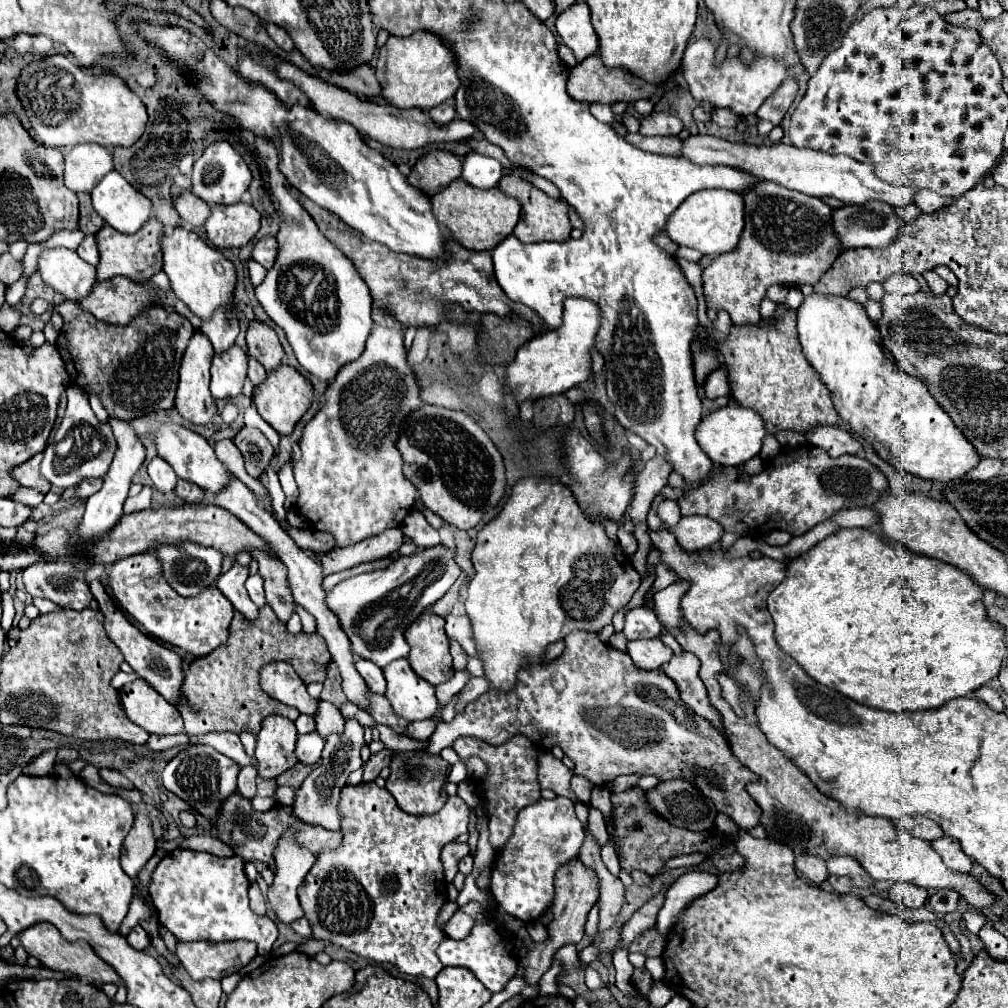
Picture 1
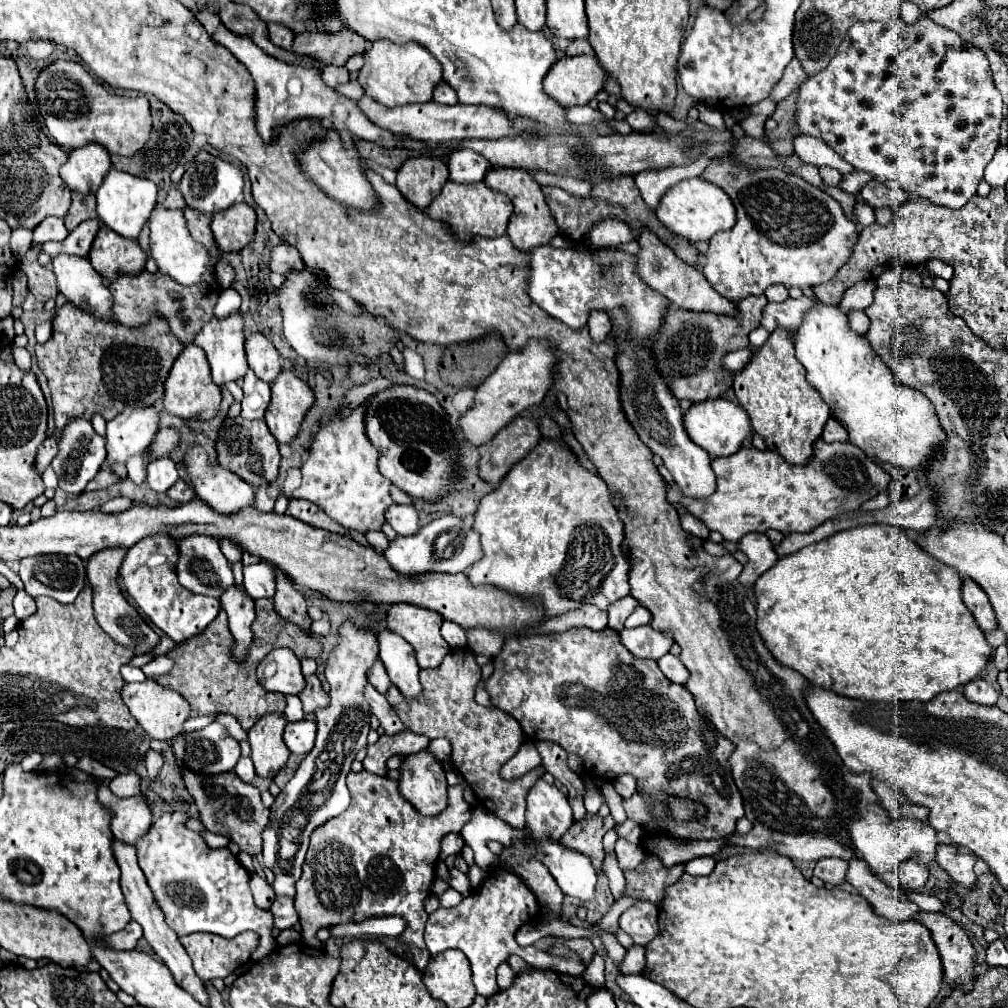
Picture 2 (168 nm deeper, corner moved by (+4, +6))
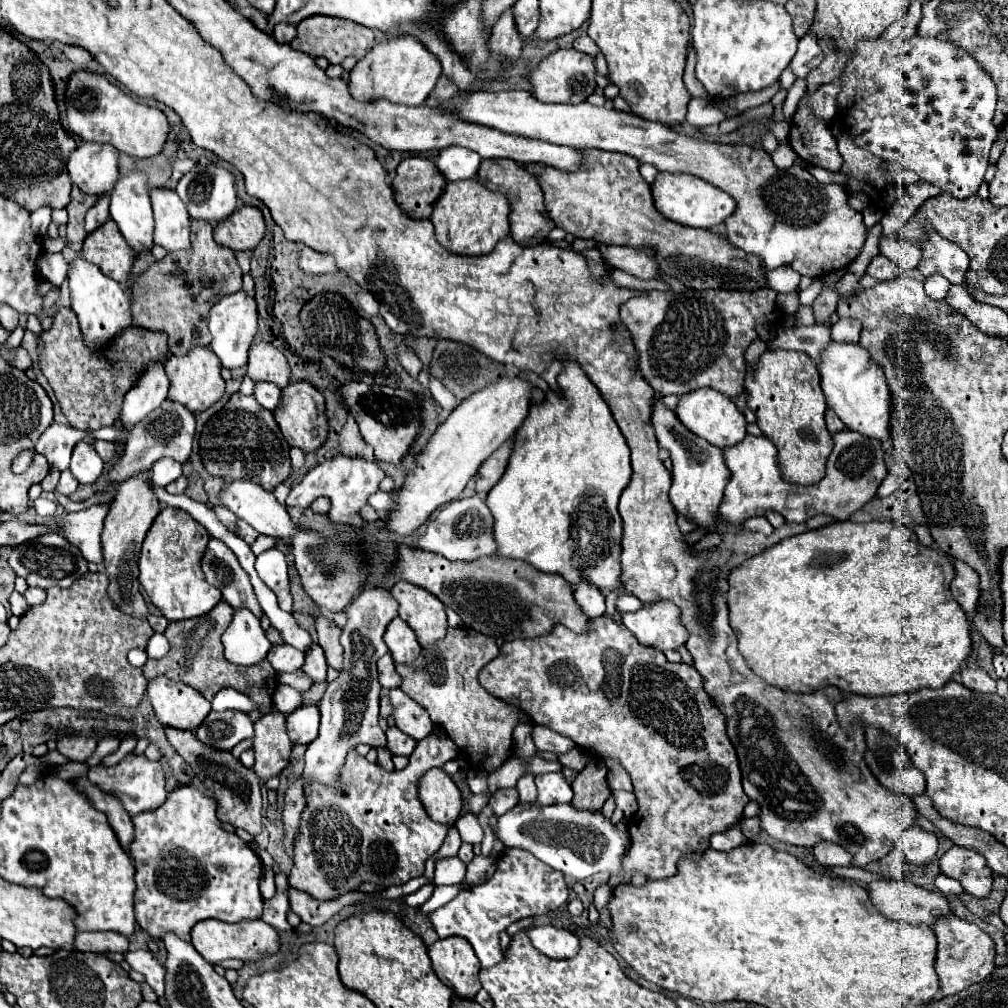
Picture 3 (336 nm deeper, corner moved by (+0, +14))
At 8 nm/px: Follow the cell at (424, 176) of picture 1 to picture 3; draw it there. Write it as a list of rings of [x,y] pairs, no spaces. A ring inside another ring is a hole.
[[[418,156],[402,160],[392,182],[398,204],[416,218],[430,216],[434,202],[444,192],[446,184],[448,182],[436,168],[436,164],[428,158]]]

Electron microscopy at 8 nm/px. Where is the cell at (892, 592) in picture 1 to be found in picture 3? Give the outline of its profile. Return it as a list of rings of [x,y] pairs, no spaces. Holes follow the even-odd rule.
[[[872,520],[872,522],[834,522],[818,530],[810,530],[804,534],[796,534],[790,538],[780,540],[776,546],[764,550],[762,554],[742,562],[732,574],[728,576],[728,608],[730,608],[730,626],[738,634],[740,654],[748,662],[748,666],[766,678],[766,682],[806,692],[818,690],[822,686],[838,686],[842,692],[848,694],[862,694],[862,696],[890,696],[902,692],[914,692],[920,688],[942,688],[952,674],[960,670],[966,658],[972,652],[972,636],[970,636],[970,622],[962,606],[950,594],[950,582],[954,580],[956,570],[952,566],[952,558],[938,550],[936,546],[924,546],[918,542],[914,530],[894,522],[894,520]]]

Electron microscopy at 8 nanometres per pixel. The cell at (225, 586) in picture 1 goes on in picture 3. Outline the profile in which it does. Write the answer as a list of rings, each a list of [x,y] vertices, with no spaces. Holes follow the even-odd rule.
[[[236,608],[234,618],[222,634],[224,656],[236,666],[250,666],[266,658],[270,642],[260,626],[260,620],[246,608]]]

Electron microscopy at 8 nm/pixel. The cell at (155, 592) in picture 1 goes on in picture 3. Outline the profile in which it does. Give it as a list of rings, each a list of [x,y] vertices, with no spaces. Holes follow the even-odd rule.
[[[164,508],[144,538],[138,560],[140,584],[144,586],[150,602],[170,622],[208,614],[222,600],[220,590],[202,578],[198,566],[198,558],[202,558],[202,550],[206,548],[206,538],[208,532],[190,514],[176,508]]]

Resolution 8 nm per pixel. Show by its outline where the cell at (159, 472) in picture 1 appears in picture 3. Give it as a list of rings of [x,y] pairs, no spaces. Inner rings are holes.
[[[160,458],[152,466],[152,480],[156,482],[156,486],[166,486],[174,482],[178,476],[182,476],[182,468],[172,458]]]

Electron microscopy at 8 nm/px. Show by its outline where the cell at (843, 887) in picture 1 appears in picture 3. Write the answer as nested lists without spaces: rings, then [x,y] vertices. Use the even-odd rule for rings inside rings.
[[[820,842],[818,846],[814,846],[814,858],[822,866],[852,866],[850,852],[842,850],[842,846],[830,844],[830,842]]]

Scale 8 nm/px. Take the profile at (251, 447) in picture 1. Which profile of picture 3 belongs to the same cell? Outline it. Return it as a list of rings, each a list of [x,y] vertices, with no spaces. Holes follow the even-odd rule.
[[[236,392],[228,404],[216,412],[200,434],[200,456],[204,468],[226,480],[250,480],[260,484],[264,490],[274,490],[276,484],[284,482],[290,474],[290,446],[280,434],[278,424],[270,410],[264,410],[254,396]]]

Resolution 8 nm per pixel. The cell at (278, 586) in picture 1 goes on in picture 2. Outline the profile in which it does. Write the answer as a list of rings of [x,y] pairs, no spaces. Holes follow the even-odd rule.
[[[278,572],[278,580],[276,580],[276,596],[274,596],[274,602],[276,602],[276,610],[282,618],[294,622],[296,626],[300,626],[302,630],[310,632],[310,616],[308,616],[308,604],[306,604],[306,598],[302,596],[302,592],[298,592],[294,588],[292,582],[284,580],[282,572]]]

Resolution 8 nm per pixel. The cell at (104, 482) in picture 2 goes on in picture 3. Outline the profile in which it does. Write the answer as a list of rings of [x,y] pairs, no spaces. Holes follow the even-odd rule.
[[[166,400],[158,410],[154,410],[154,414],[150,414],[150,418],[146,418],[146,422],[138,424],[136,430],[130,432],[128,438],[128,448],[124,450],[124,456],[108,470],[108,480],[110,482],[126,482],[132,476],[138,476],[142,470],[150,470],[152,464],[164,456],[170,456],[178,462],[186,462],[190,452],[192,452],[192,440],[194,440],[194,430],[196,430],[196,420],[194,414],[190,410],[186,410],[184,406],[178,406],[176,402]]]

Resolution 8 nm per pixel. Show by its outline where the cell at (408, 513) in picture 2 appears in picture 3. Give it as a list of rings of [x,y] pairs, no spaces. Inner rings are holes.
[[[378,490],[378,494],[370,496],[370,506],[374,510],[378,510],[378,512],[388,512],[392,508],[392,496],[382,492],[382,490]]]

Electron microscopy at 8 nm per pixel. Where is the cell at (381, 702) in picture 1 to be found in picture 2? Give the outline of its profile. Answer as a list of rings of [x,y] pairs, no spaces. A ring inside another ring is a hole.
[[[468,646],[452,648],[438,668],[420,670],[422,694],[418,698],[412,700],[402,698],[402,692],[396,686],[390,686],[386,700],[398,712],[398,716],[402,718],[410,732],[428,738],[444,736],[452,746],[450,760],[454,768],[474,790],[480,806],[484,806],[488,812],[496,814],[504,822],[518,828],[526,824],[524,822],[526,794],[534,786],[534,782],[544,774],[544,768],[536,768],[534,772],[514,782],[506,782],[500,778],[502,764],[506,764],[518,752],[518,748],[524,742],[524,732],[510,714],[498,708],[486,708],[476,704],[474,688],[478,680],[480,666],[476,662],[476,654]]]

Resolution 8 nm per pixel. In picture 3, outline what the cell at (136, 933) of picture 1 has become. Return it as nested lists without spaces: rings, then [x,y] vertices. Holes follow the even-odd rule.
[[[78,932],[76,950],[124,954],[128,950],[128,936],[124,936],[120,932]]]

